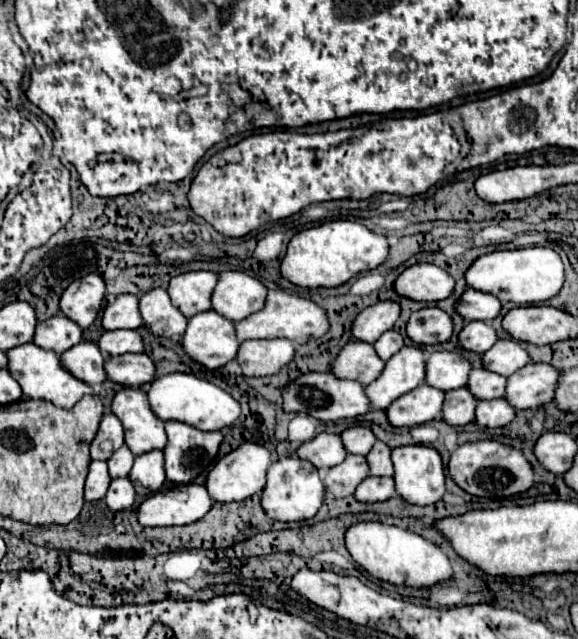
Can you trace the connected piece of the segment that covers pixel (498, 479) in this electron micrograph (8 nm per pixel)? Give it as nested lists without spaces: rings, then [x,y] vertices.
[[[476,441],[476,443],[460,445],[450,455],[448,473],[454,479],[454,483],[466,493],[472,493],[476,497],[488,497],[488,499],[504,499],[522,493],[534,485],[534,473],[526,457],[520,451],[502,445],[498,441]]]

